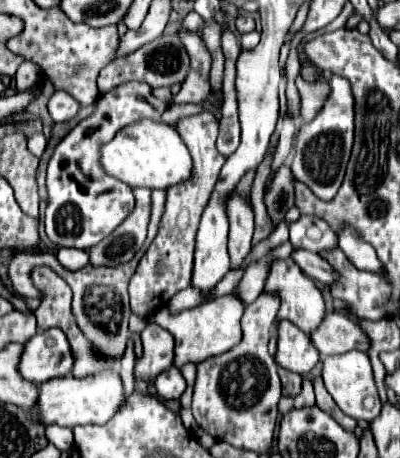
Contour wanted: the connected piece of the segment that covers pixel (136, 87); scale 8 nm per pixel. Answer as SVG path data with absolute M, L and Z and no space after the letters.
M123 82L101 94L95 112L81 120L55 148L47 166L49 204L45 210L45 232L55 246L89 250L111 234L133 210L133 188L109 176L101 166L101 146L115 138L119 130L141 118L161 120L167 104L155 98L147 82Z

